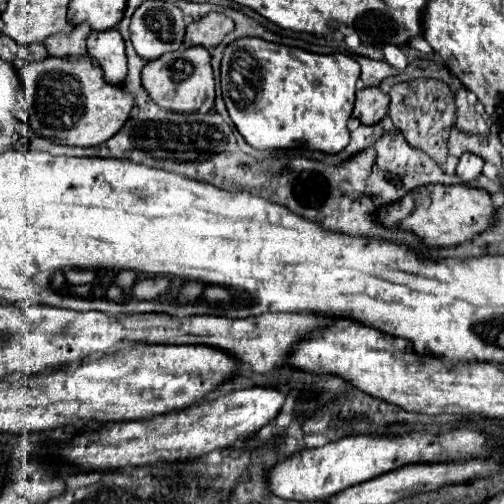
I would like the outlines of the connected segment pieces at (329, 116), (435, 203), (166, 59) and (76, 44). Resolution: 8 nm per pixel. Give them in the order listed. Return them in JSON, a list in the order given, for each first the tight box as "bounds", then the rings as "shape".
[{"bounds":[222,38,360,154],"shape":[[[240,38],[234,40],[232,44],[228,44],[224,48],[222,54],[222,96],[228,108],[228,114],[232,118],[232,122],[236,124],[238,132],[246,138],[246,142],[258,150],[266,150],[266,148],[294,148],[294,146],[304,146],[308,150],[322,150],[322,152],[330,152],[336,154],[342,148],[346,148],[348,144],[348,128],[346,128],[346,120],[352,114],[354,108],[354,94],[356,94],[356,80],[360,76],[360,64],[348,56],[348,54],[314,54],[314,52],[306,52],[300,48],[290,48],[284,44],[274,44],[274,42],[266,42],[262,38]]]},{"bounds":[380,184,496,248],"shape":[[[430,184],[424,188],[414,188],[408,196],[404,196],[404,200],[400,200],[400,204],[384,208],[384,212],[380,212],[380,224],[386,228],[412,230],[428,248],[448,248],[464,244],[484,232],[494,222],[494,216],[496,210],[486,190],[468,188],[464,184]]]},{"bounds":[142,48,214,114],"shape":[[[206,48],[176,50],[168,52],[168,56],[160,56],[160,60],[146,62],[142,70],[142,84],[152,100],[164,110],[206,114],[214,108],[214,76],[210,66],[210,52]]]},{"bounds":[44,24,90,56],"shape":[[[88,24],[74,26],[70,34],[54,34],[48,40],[44,40],[44,46],[50,56],[84,56],[86,54],[86,36],[90,34]]]}]

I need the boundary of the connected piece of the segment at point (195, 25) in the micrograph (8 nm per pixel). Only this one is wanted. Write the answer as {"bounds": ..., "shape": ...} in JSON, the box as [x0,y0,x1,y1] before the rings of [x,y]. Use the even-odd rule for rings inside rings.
{"bounds":[184,12,234,46],"shape":[[[208,12],[206,16],[202,16],[200,20],[194,20],[186,26],[186,36],[184,36],[184,44],[186,46],[218,46],[224,36],[234,28],[234,22],[220,14],[220,12]]]}

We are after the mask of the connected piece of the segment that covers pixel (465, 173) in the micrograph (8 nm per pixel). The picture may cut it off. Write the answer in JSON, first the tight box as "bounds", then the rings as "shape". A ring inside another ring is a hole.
{"bounds":[456,154,484,183],"shape":[[[462,154],[458,168],[456,168],[456,174],[464,183],[469,183],[482,174],[482,166],[484,166],[484,160],[480,156]]]}

